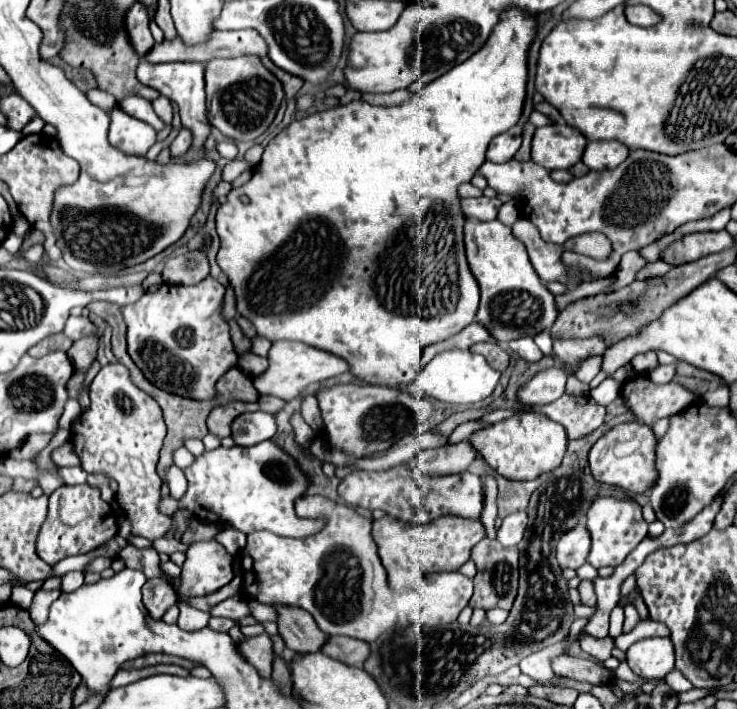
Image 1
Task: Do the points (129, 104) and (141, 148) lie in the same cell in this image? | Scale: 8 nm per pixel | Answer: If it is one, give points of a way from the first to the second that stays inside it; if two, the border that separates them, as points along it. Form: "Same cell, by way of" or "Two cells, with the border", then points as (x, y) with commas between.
Two cells, with the border (116, 106), (127, 115), (132, 115), (134, 118), (145, 121), (145, 123), (153, 126), (154, 130), (158, 132)

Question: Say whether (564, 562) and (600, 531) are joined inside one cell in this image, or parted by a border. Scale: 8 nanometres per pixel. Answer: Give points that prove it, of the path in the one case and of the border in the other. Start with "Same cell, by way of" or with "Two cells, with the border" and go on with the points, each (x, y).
Two cells, with the border (585, 522), (587, 529), (590, 533), (590, 540), (592, 541), (586, 562)

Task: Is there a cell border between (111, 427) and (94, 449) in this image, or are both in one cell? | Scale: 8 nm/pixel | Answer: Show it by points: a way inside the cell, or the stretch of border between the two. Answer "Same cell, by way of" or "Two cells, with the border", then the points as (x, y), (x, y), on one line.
Same cell, by way of (90, 445)

